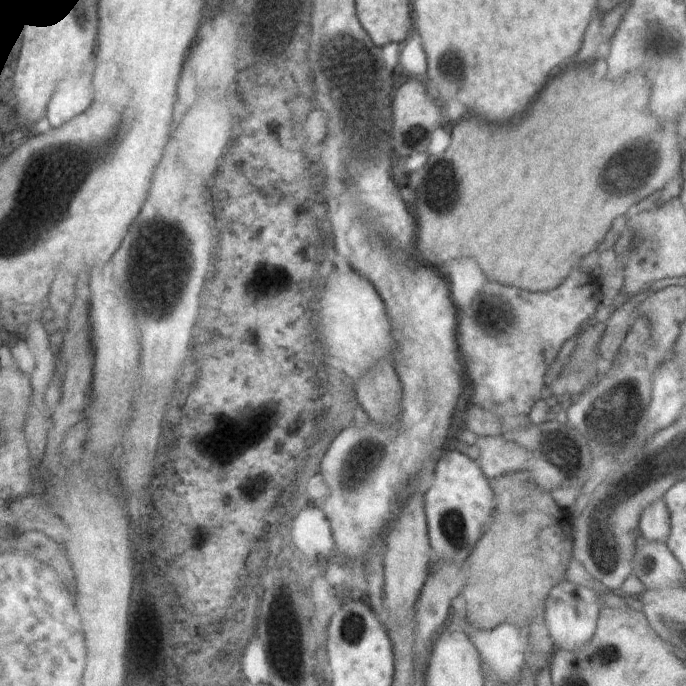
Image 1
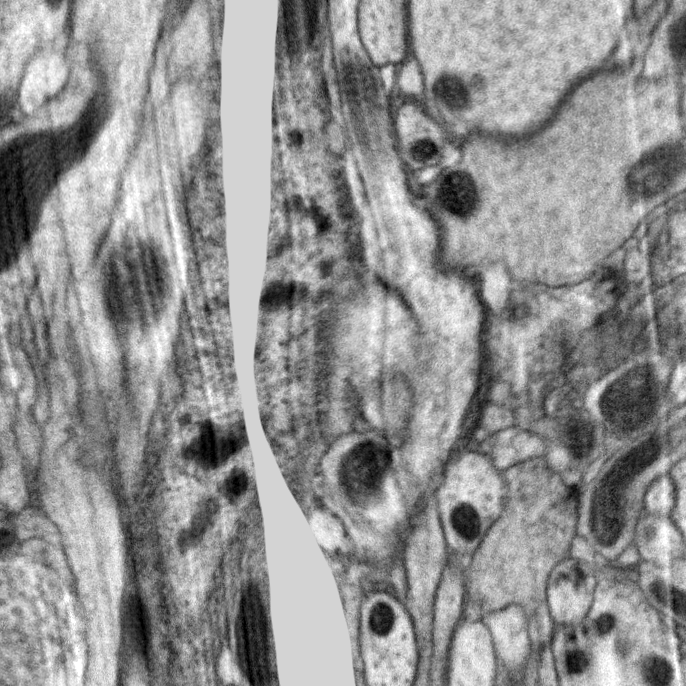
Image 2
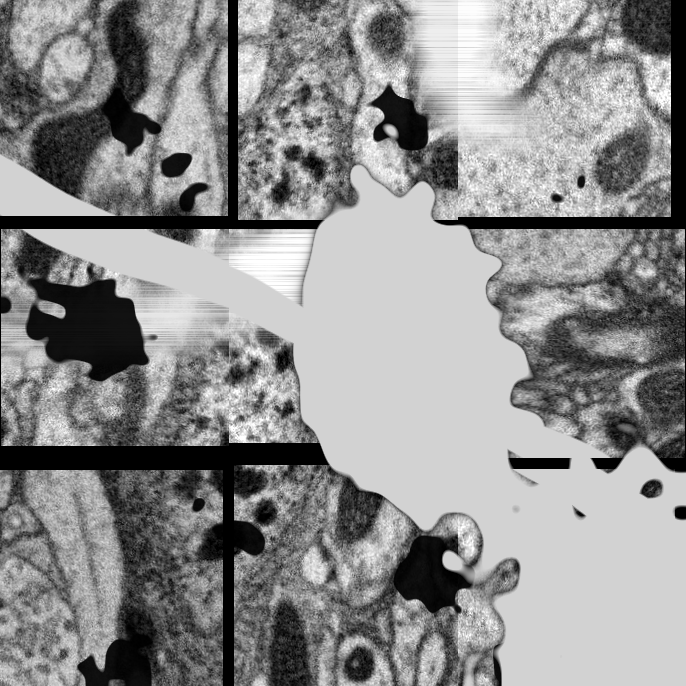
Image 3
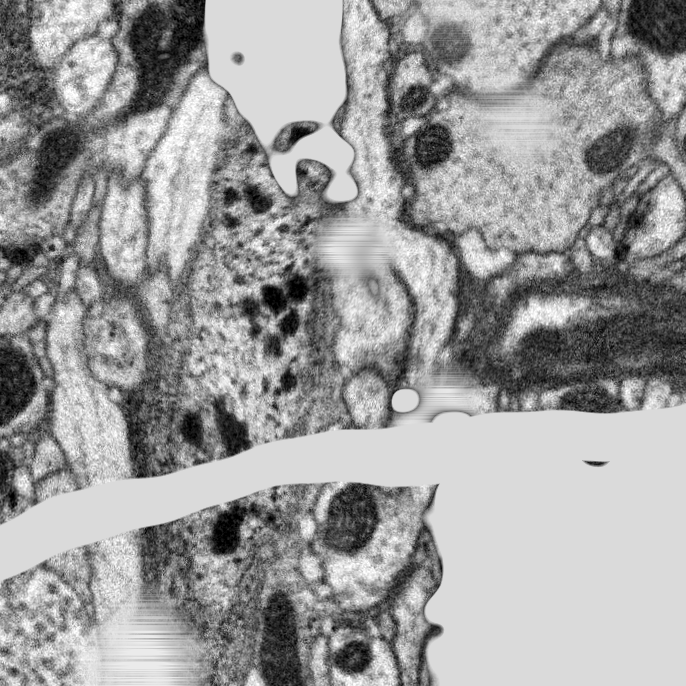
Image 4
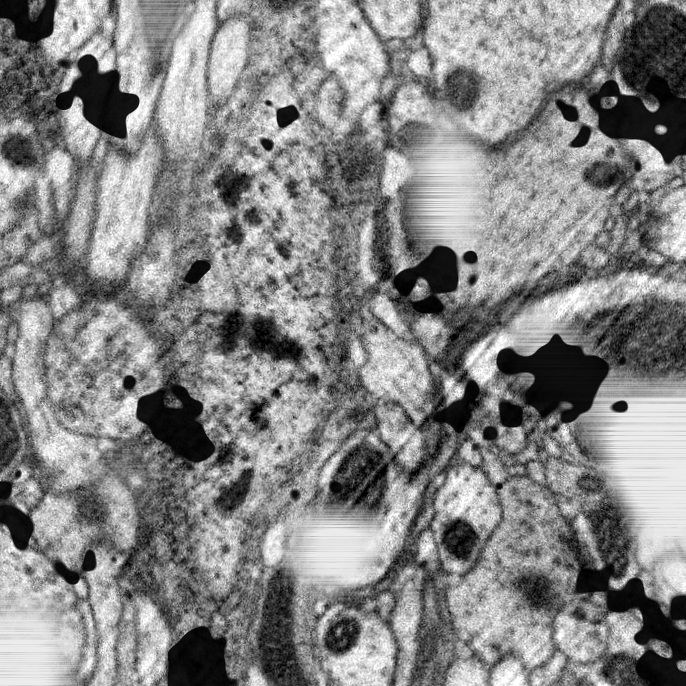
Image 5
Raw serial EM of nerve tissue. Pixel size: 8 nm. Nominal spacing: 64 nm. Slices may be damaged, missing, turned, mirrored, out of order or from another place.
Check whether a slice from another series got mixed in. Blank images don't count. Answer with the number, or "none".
none

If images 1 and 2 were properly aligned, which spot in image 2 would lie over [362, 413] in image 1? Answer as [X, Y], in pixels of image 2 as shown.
[362, 420]

